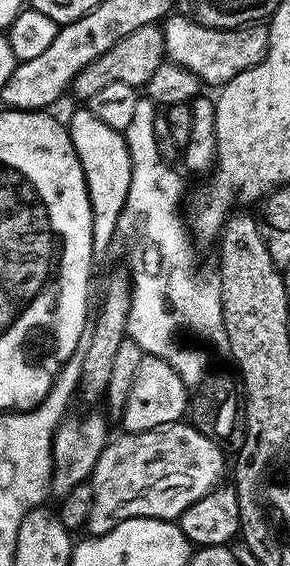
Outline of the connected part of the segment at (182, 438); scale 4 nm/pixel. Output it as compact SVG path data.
M179 421L155 431L122 433L118 440L107 442L88 482L92 489L92 513L85 530L91 536L107 535L125 519L177 520L200 497L219 486L225 469L224 452L189 422Z

